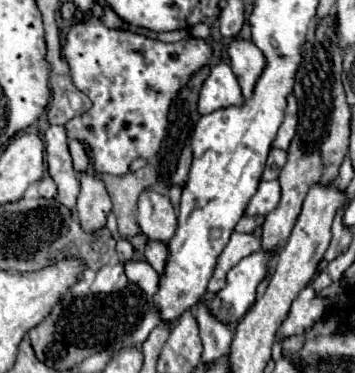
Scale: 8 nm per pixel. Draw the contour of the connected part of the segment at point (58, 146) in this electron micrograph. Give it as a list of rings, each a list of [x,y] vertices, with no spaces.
[[[50,126],[44,134],[46,152],[48,152],[48,174],[58,186],[58,200],[74,210],[76,198],[80,192],[78,176],[72,168],[72,158],[68,152],[68,138],[64,126]]]

